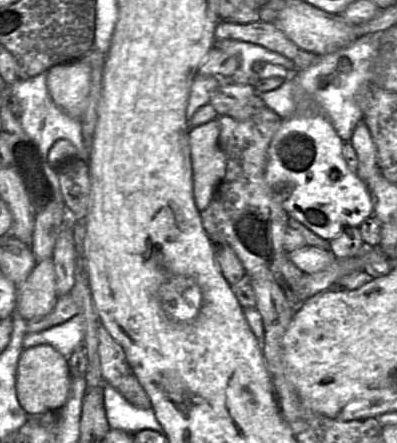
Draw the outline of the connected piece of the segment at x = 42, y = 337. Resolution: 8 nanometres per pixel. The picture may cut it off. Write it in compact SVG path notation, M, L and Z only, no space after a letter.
M78 314L62 324L33 334L26 334L23 347L26 349L46 344L68 357L76 348L83 346L84 331L84 319Z

